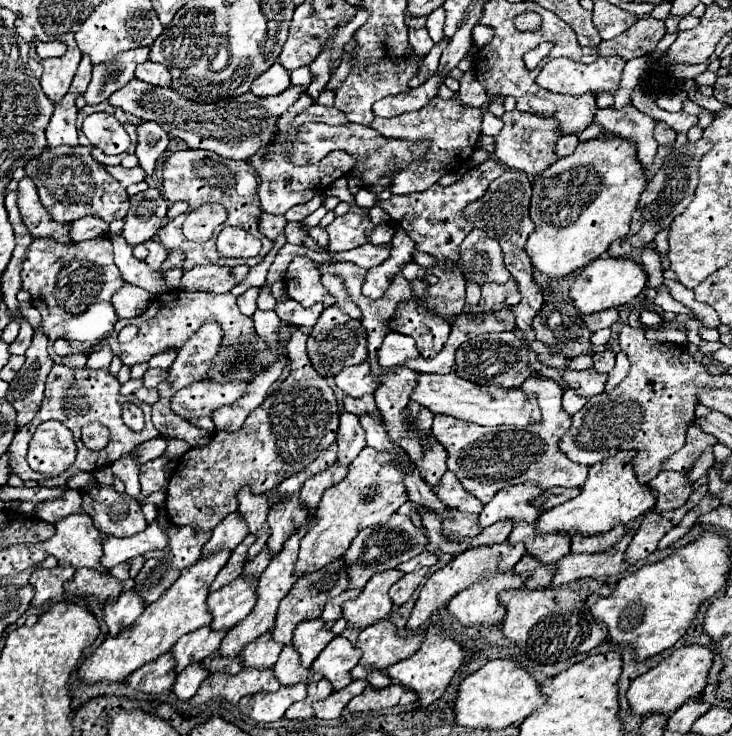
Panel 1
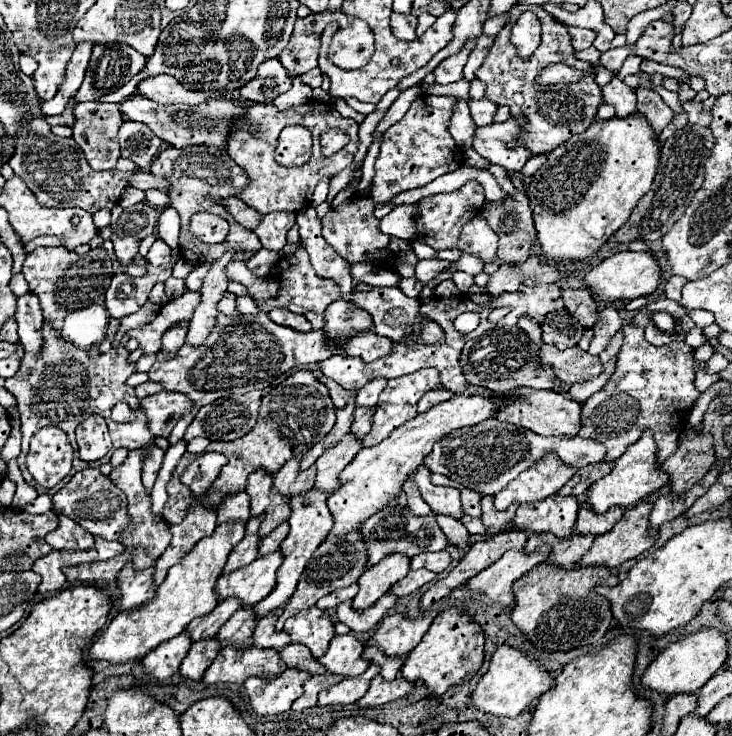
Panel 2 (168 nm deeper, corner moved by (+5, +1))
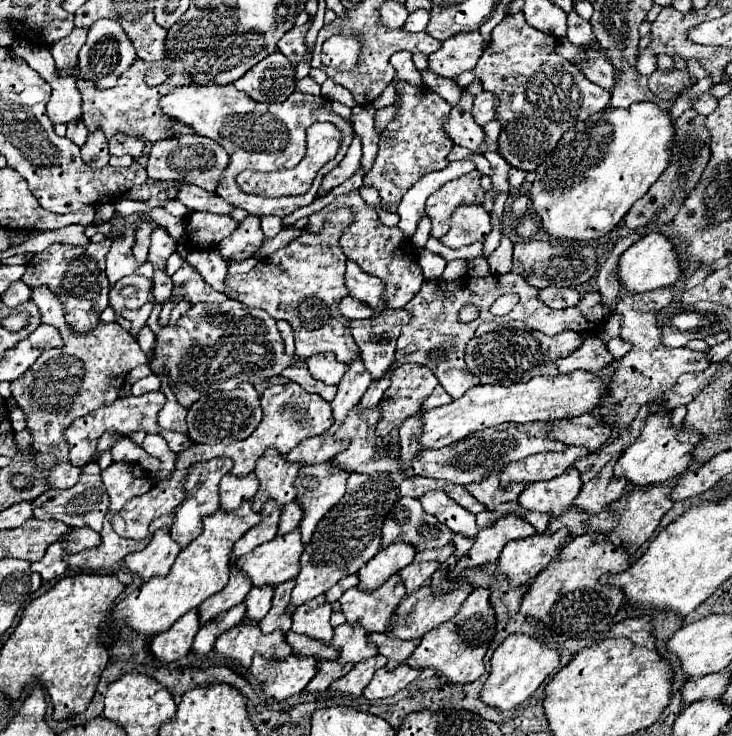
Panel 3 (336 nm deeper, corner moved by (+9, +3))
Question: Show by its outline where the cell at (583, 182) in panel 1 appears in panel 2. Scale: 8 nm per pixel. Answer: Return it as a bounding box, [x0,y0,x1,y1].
[526,113,660,259]

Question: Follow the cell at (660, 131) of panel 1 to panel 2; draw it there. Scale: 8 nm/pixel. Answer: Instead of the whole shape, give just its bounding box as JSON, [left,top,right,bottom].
[636,87,674,133]

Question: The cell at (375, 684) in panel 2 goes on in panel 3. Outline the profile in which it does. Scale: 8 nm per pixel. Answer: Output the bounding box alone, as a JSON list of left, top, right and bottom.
[364,663,418,699]

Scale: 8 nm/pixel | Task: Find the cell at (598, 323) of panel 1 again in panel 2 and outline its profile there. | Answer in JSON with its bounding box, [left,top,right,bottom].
[562,289,598,327]

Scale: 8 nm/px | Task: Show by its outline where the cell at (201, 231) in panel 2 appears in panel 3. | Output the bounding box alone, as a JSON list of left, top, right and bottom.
[216,215,264,263]

